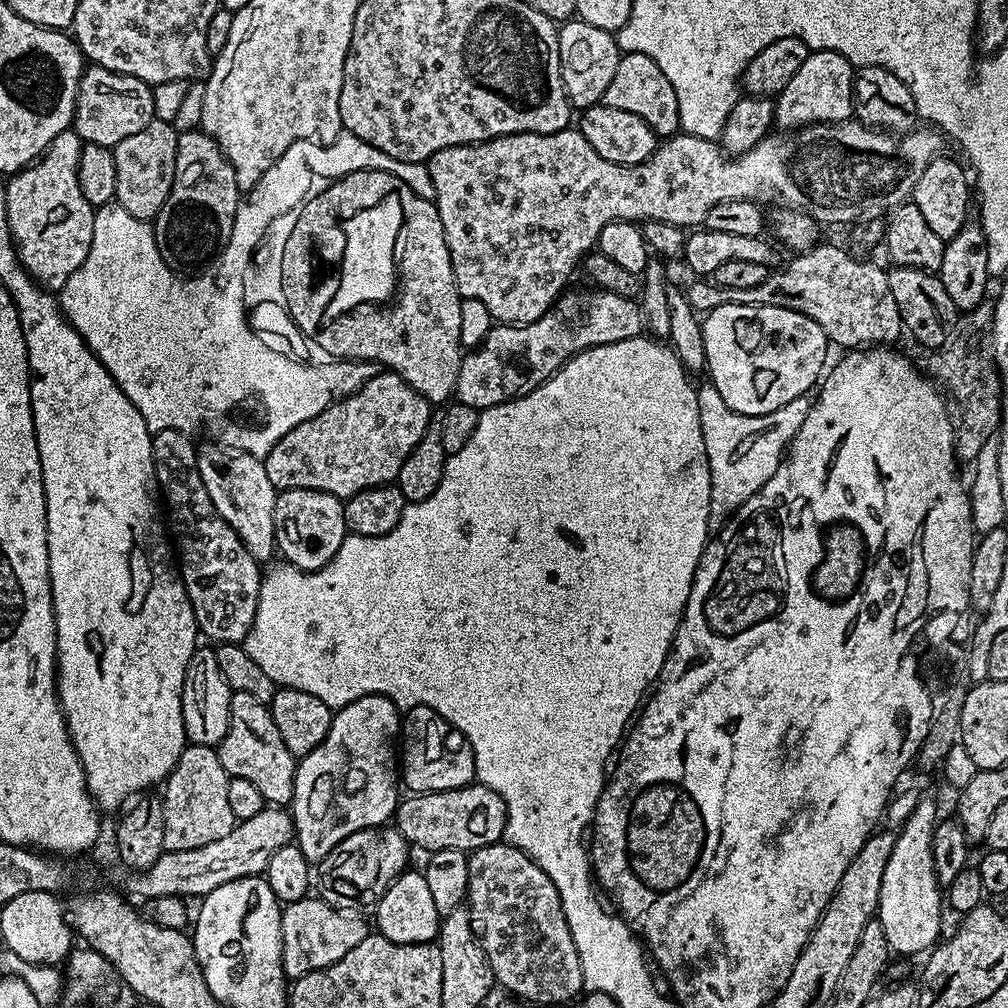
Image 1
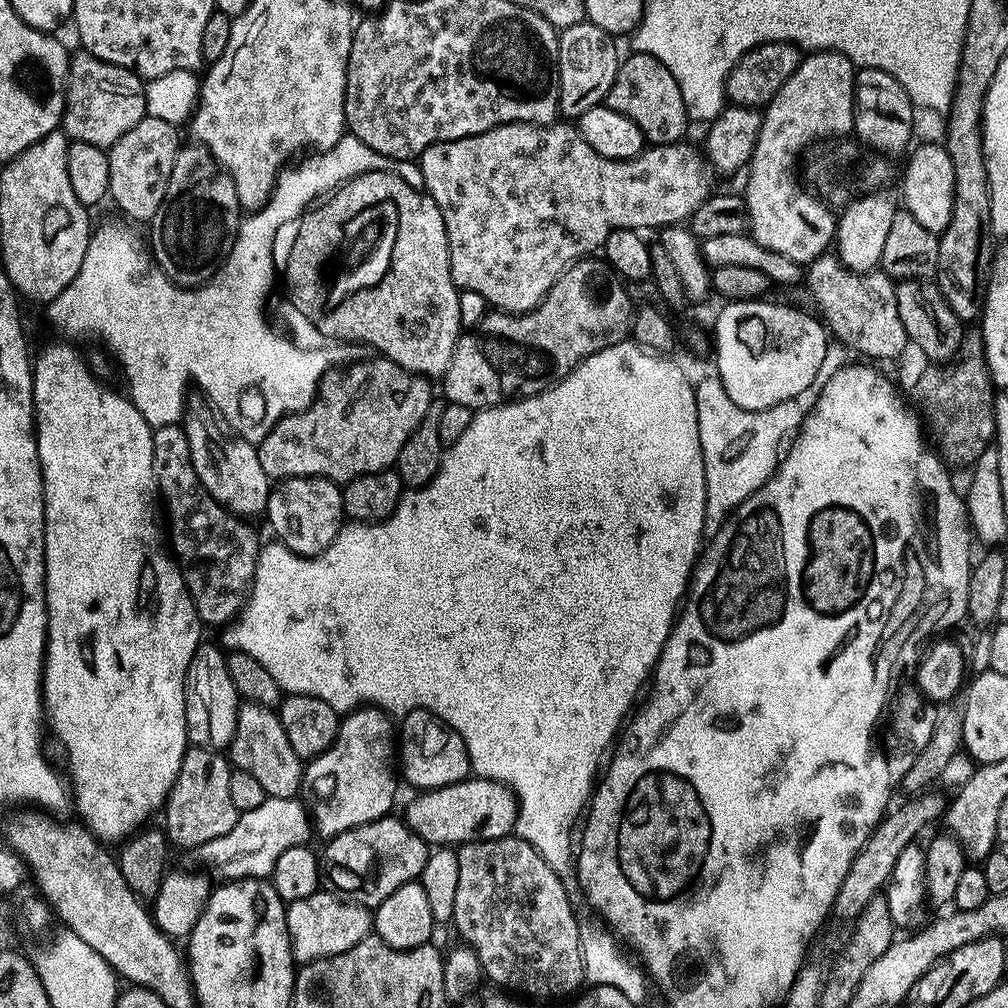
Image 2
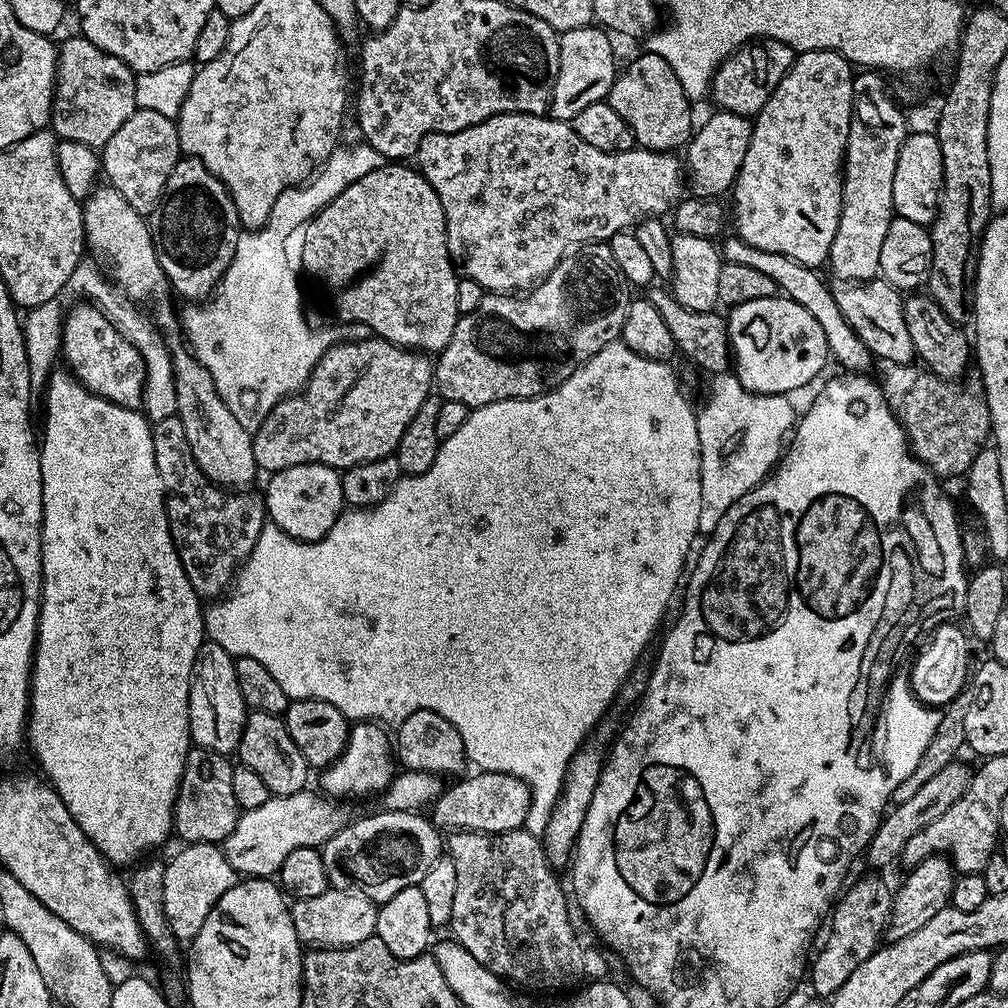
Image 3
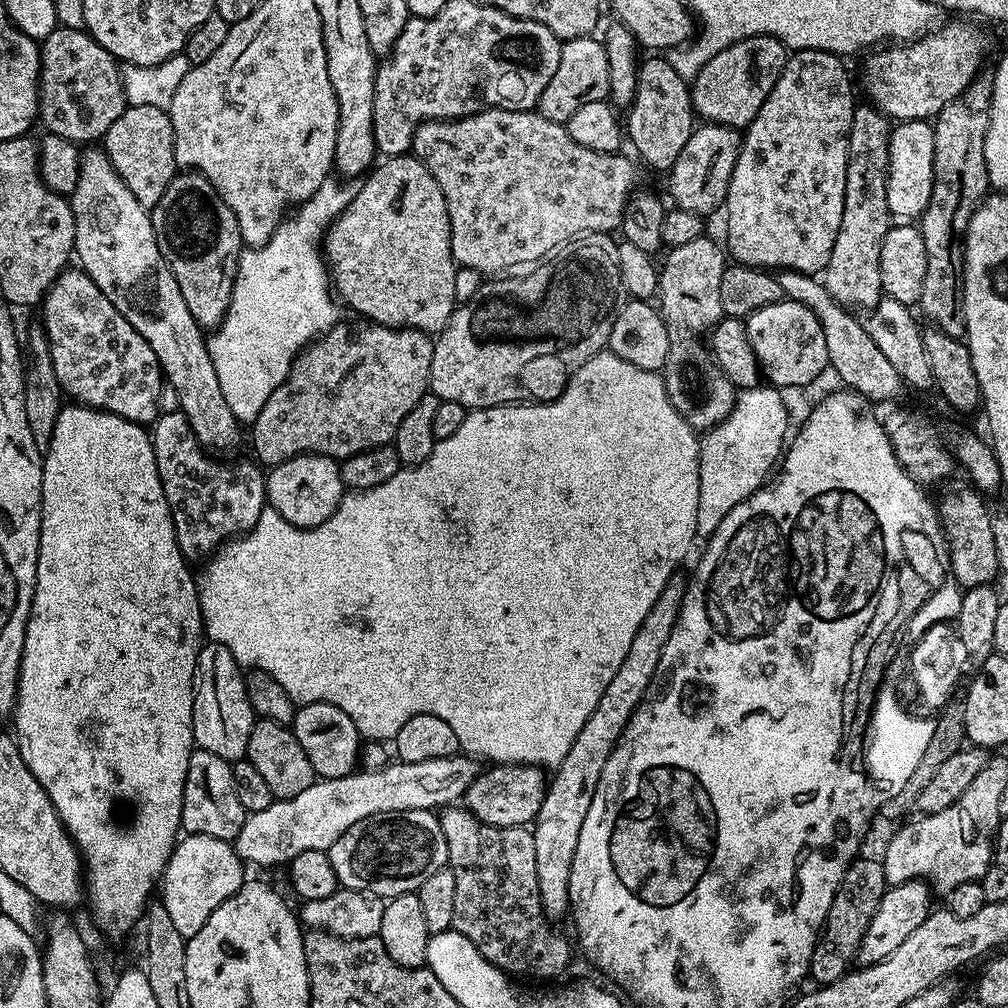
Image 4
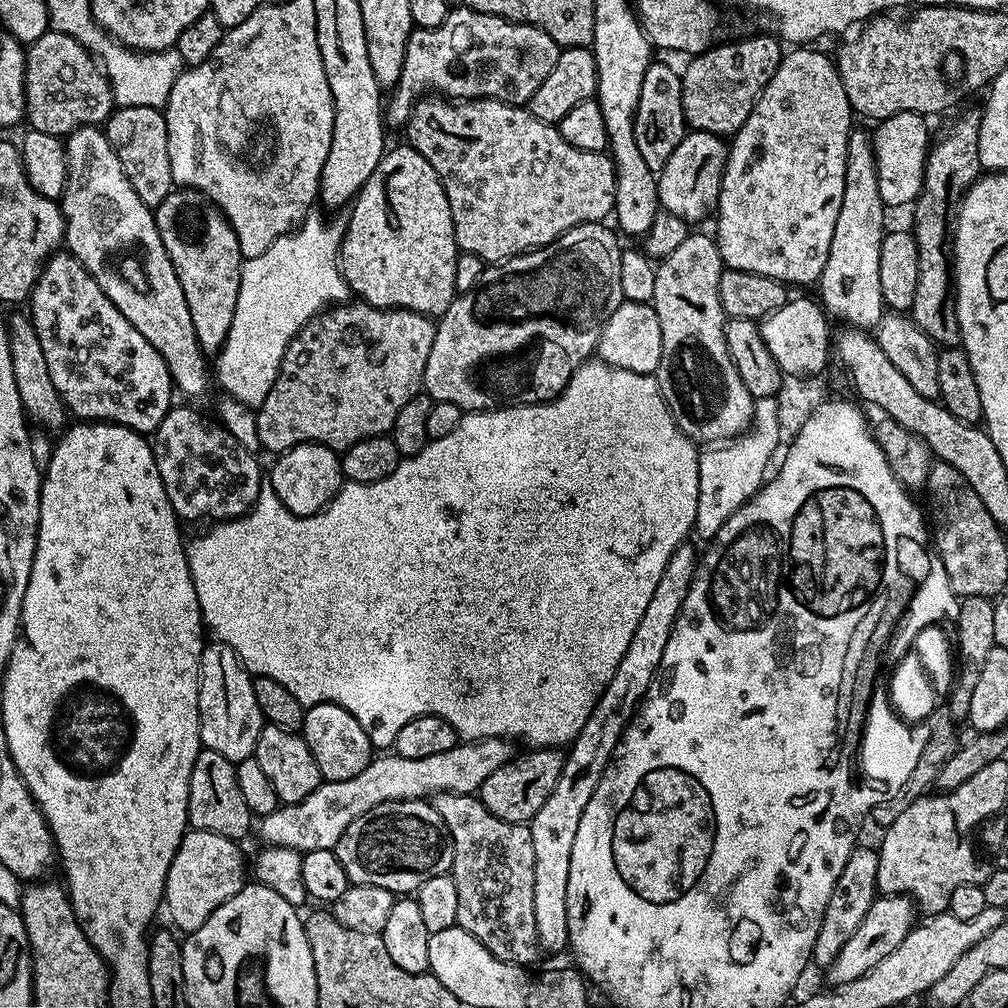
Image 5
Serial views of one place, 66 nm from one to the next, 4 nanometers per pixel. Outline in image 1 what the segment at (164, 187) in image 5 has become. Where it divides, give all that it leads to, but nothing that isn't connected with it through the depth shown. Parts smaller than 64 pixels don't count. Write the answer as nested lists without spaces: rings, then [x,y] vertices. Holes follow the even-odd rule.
[[[153,118],[143,130],[138,130],[138,134],[122,138],[122,142],[118,142],[112,149],[114,170],[118,170],[115,203],[139,220],[155,221],[174,186],[174,170],[178,162],[178,132],[172,127],[169,121]]]

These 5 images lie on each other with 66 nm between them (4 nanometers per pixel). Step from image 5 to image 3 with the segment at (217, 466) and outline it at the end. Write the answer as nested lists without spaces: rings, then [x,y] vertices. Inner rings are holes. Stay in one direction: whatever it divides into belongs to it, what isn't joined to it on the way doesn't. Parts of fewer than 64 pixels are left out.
[[[176,415],[155,421],[152,424],[151,437],[154,442],[154,462],[158,466],[158,478],[162,478],[164,487],[164,505],[168,508],[170,534],[180,555],[182,570],[186,570],[186,578],[190,578],[190,586],[194,586],[201,601],[215,601],[229,591],[240,565],[254,550],[258,534],[262,534],[266,523],[264,501],[259,495],[229,494],[220,485],[213,484],[210,478],[206,478],[198,462],[194,462],[190,442],[186,442],[186,430],[182,430],[182,422]]]

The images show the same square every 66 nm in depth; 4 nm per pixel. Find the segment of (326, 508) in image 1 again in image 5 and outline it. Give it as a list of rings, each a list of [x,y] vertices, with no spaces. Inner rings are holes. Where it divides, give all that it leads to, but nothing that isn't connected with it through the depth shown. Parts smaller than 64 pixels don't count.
[[[299,444],[275,457],[270,487],[278,494],[282,506],[296,516],[312,516],[325,508],[340,492],[345,483],[340,469],[340,456],[333,448],[321,444]]]

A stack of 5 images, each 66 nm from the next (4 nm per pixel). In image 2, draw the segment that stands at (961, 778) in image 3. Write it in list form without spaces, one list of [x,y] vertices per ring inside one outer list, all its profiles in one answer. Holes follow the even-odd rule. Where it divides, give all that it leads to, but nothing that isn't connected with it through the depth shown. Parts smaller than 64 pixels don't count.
[[[928,790],[915,798],[905,799],[906,802],[901,808],[893,807],[884,819],[873,828],[870,838],[866,838],[862,850],[858,850],[854,862],[850,862],[850,870],[846,870],[846,878],[842,878],[842,886],[838,890],[836,901],[832,907],[834,916],[845,920],[845,922],[851,922],[858,914],[862,914],[866,902],[870,898],[881,895],[888,879],[892,877],[894,862],[898,862],[898,854],[902,854],[902,850],[917,839],[916,835],[927,824],[932,824],[939,816],[941,819],[945,815],[946,800],[935,796],[932,792],[934,791]]]

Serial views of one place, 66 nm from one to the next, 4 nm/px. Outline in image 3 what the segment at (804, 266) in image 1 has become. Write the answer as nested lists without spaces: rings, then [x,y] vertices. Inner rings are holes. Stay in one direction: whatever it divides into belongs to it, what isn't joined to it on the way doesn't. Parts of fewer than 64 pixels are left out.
[[[883,278],[852,282],[836,288],[834,295],[842,318],[850,324],[854,334],[872,351],[877,361],[889,360],[892,364],[908,364],[914,360],[914,342],[910,342],[910,330],[906,330],[904,302],[901,293],[890,287]]]

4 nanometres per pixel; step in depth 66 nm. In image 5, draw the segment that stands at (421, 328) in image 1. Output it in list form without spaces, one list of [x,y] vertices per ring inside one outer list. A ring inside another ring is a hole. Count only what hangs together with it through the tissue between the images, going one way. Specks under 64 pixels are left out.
[[[410,146],[389,147],[378,162],[374,174],[360,188],[356,197],[356,216],[352,232],[345,244],[344,263],[340,271],[349,289],[363,303],[375,308],[405,308],[423,316],[438,318],[452,305],[458,293],[454,286],[454,266],[458,249],[454,238],[454,222],[450,218],[450,202],[434,166]]]

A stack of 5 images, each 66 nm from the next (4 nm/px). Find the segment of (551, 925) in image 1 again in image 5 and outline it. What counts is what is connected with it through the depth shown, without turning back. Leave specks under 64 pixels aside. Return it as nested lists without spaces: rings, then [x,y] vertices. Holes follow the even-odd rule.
[[[439,792],[431,797],[430,807],[439,814],[452,845],[450,875],[458,893],[456,925],[473,934],[496,958],[508,964],[530,966],[540,955],[534,921],[534,846],[531,827],[508,823],[490,814],[475,795]]]

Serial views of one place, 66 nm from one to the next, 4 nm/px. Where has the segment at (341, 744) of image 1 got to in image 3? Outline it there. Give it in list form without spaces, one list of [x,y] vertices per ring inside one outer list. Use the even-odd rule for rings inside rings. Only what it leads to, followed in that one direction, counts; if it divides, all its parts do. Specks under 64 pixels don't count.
[[[356,722],[348,729],[344,752],[319,773],[321,793],[336,796],[372,796],[383,793],[398,771],[394,759],[394,740],[387,727],[376,722]]]

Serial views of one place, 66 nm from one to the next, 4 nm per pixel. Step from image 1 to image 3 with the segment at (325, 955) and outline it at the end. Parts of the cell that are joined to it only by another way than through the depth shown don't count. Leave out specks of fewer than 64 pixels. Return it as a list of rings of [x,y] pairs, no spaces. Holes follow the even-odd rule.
[[[329,887],[314,898],[302,898],[291,905],[294,930],[301,945],[312,948],[345,948],[376,935],[377,901],[357,892]]]

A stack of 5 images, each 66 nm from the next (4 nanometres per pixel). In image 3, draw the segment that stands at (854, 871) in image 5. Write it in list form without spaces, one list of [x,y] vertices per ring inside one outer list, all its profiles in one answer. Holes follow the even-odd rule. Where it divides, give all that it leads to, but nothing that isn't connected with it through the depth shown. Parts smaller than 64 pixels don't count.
[[[864,876],[851,884],[852,881],[843,889],[830,913],[824,949],[810,960],[810,980],[812,976],[812,988],[816,991],[813,993],[820,998],[833,996],[845,984],[846,978],[850,978],[850,974],[854,974],[854,970],[858,970],[866,958],[876,953],[877,948],[881,947],[892,913],[894,892],[891,887],[888,889],[886,881],[876,876]]]

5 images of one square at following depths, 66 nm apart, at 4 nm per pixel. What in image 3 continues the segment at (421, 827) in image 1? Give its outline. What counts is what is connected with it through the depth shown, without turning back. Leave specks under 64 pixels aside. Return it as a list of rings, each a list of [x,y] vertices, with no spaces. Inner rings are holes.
[[[477,771],[475,775],[465,775],[460,778],[465,780],[457,779],[452,782],[457,784],[449,783],[445,787],[431,805],[431,822],[441,830],[501,833],[523,829],[532,801],[532,790],[527,782],[501,772]]]

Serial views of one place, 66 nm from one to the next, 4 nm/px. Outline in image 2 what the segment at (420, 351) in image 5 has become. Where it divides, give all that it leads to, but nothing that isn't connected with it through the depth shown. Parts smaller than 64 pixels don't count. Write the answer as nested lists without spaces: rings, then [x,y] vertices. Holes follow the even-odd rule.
[[[375,359],[352,364],[349,368],[340,369],[340,366],[336,366],[326,371],[312,404],[303,412],[291,412],[289,416],[282,417],[270,434],[260,440],[256,453],[269,481],[321,476],[343,486],[362,474],[387,472],[395,465],[402,446],[406,446],[406,438],[410,438],[410,434],[414,434],[414,430],[418,430],[426,418],[434,393],[425,377],[406,371],[392,360]]]

